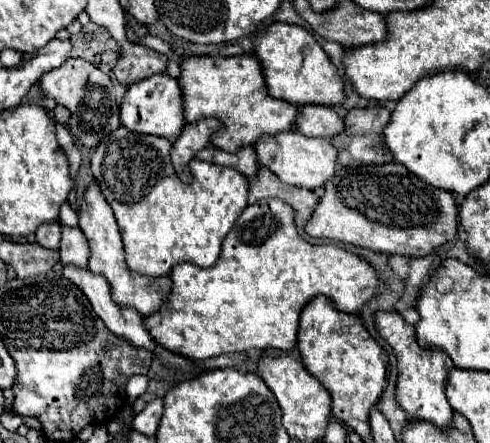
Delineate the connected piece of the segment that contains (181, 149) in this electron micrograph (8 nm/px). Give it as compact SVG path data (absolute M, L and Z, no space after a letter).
M201 118L199 122L183 126L171 148L171 160L181 182L191 182L191 172L187 170L187 164L191 158L195 158L197 150L203 150L209 144L209 136L217 128L219 122L215 122L215 118Z

